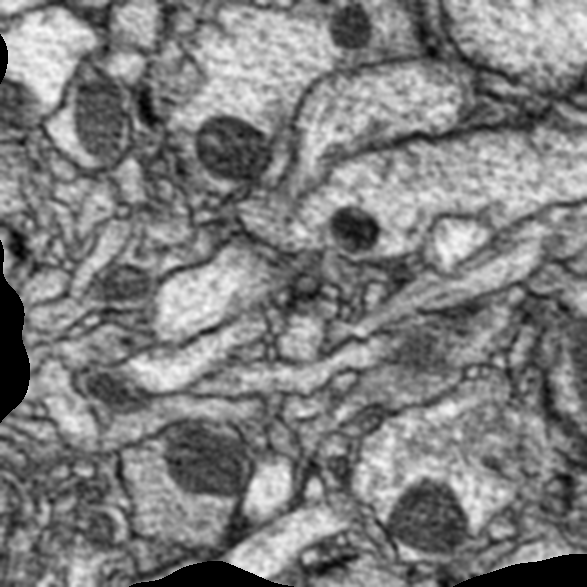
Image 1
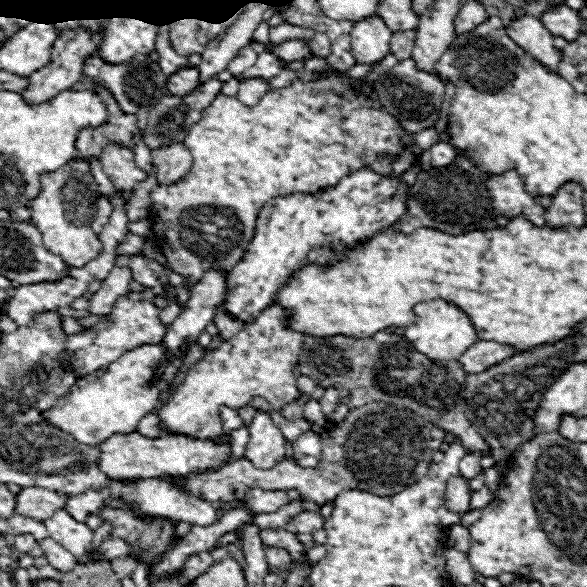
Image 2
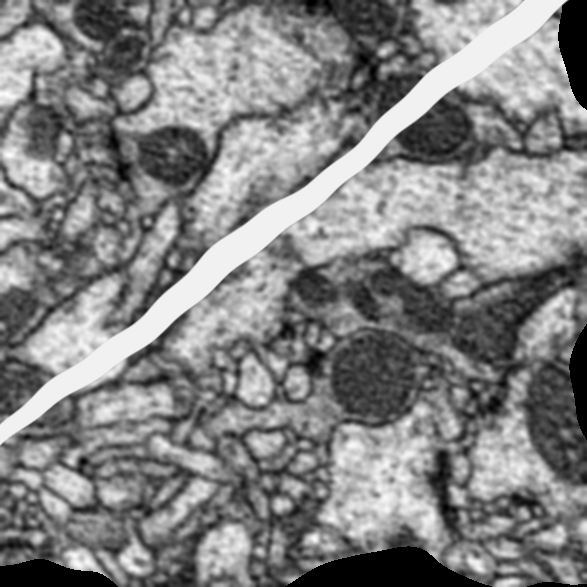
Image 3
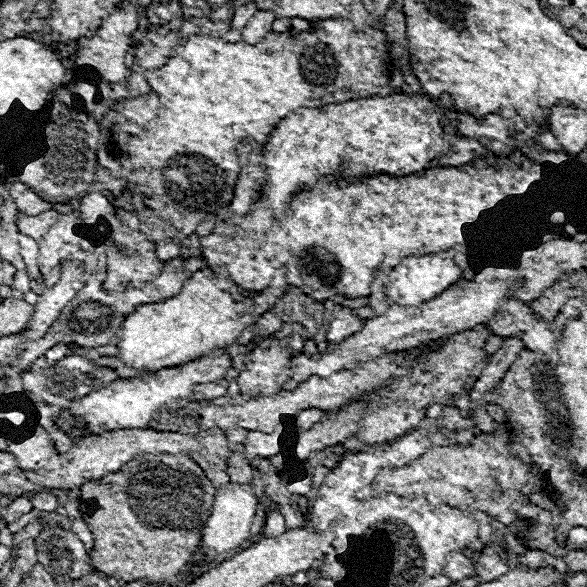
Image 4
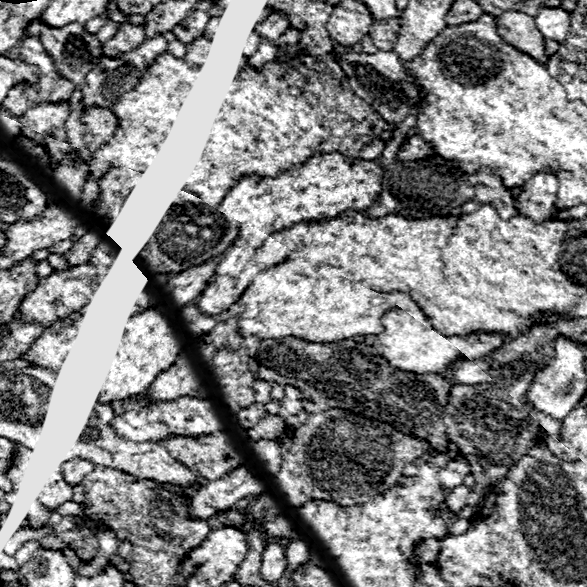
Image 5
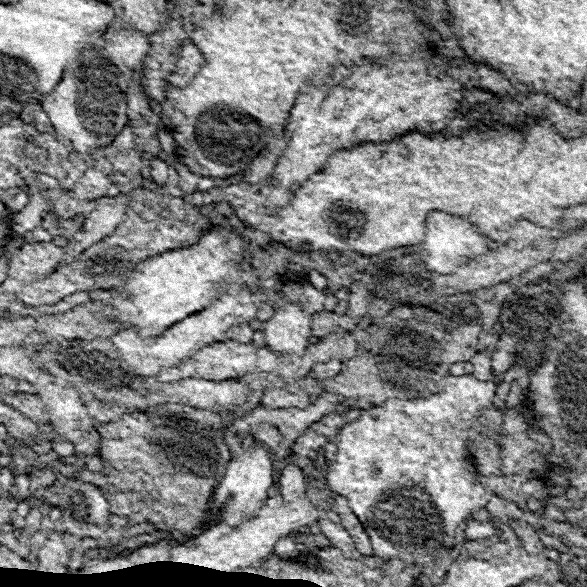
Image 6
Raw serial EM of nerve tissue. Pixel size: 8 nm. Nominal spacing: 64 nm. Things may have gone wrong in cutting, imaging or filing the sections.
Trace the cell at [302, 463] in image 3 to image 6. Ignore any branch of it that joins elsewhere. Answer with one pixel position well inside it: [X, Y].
[330, 426]

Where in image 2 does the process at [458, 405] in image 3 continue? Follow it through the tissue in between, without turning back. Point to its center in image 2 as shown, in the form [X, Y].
[471, 466]

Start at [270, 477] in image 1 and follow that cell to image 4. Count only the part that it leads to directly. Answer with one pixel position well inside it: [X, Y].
[235, 505]

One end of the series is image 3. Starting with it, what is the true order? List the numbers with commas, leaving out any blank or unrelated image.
3, 2, 5, 6, 1, 4

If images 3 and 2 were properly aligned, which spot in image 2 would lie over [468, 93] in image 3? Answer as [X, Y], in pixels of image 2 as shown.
[493, 166]

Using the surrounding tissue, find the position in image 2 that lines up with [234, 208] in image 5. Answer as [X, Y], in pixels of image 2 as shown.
[271, 222]

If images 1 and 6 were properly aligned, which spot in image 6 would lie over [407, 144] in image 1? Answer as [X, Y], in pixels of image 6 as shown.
[403, 138]

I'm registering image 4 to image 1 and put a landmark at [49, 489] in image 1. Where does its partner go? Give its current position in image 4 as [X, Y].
[10, 522]

